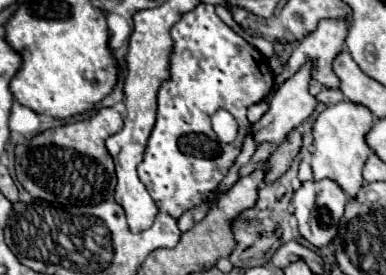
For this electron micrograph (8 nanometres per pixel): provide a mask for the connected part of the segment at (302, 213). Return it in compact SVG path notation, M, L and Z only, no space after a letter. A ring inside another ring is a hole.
M320 179L320 181L304 181L300 185L300 189L294 193L294 215L298 219L298 231L300 235L310 241L312 245L316 247L326 247L330 245L330 241L336 237L338 233L338 223L340 223L340 217L344 213L344 205L346 205L348 197L346 193L340 189L340 185L332 179Z

